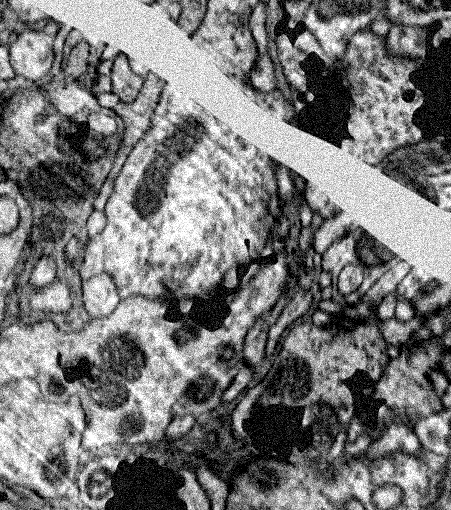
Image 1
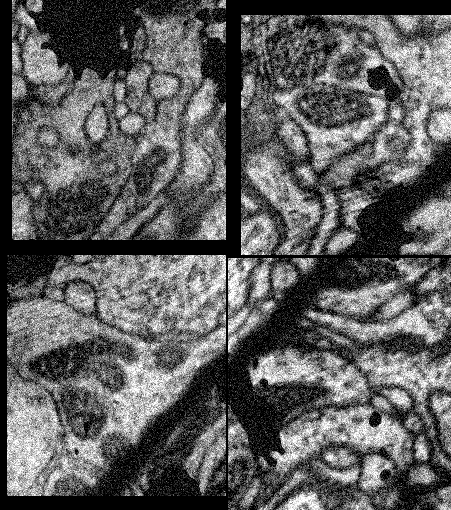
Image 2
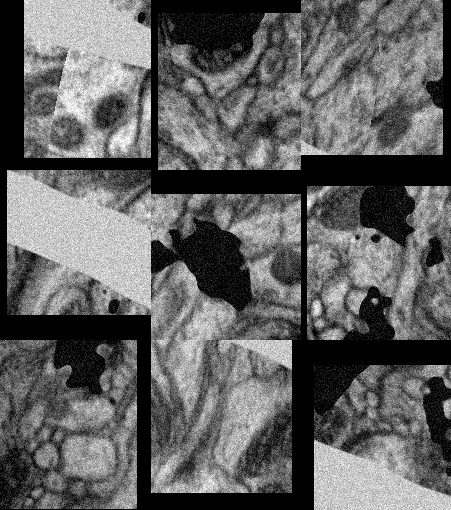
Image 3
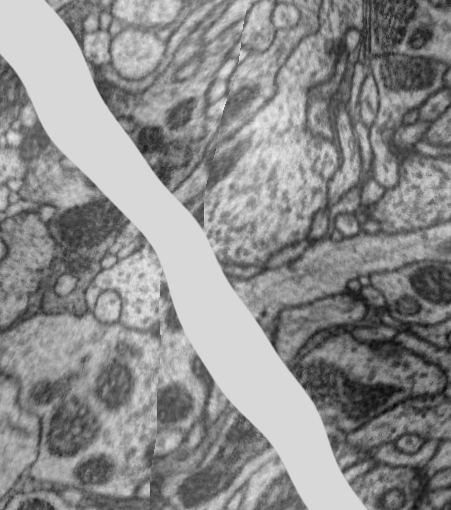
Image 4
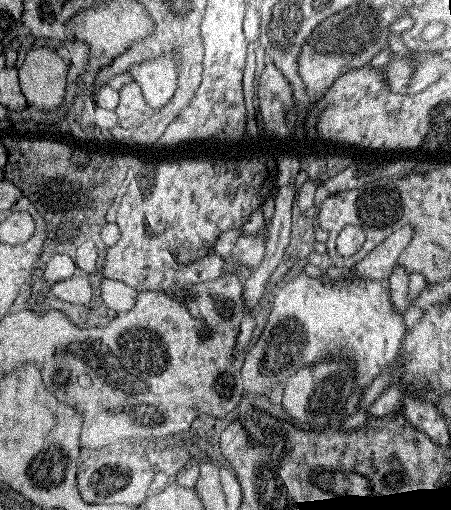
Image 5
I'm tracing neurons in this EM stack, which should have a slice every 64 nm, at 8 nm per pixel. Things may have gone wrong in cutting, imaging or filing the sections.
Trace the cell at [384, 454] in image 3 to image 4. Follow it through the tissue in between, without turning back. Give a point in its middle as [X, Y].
[26, 235]

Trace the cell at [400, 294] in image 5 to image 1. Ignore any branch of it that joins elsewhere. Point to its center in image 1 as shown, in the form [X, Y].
[386, 309]

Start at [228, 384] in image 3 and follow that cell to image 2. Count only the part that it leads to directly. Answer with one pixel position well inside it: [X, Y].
[156, 285]

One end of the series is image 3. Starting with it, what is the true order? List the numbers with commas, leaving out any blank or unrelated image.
3, 2, 4, 1, 5

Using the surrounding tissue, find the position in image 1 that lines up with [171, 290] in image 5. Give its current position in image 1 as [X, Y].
[156, 285]

